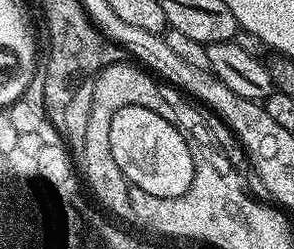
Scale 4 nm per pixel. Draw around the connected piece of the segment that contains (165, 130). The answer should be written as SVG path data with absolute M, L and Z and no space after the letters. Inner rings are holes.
M119 108L111 116L109 143L129 186L143 188L143 192L151 192L156 198L183 198L193 189L193 153L184 133L150 108Z

